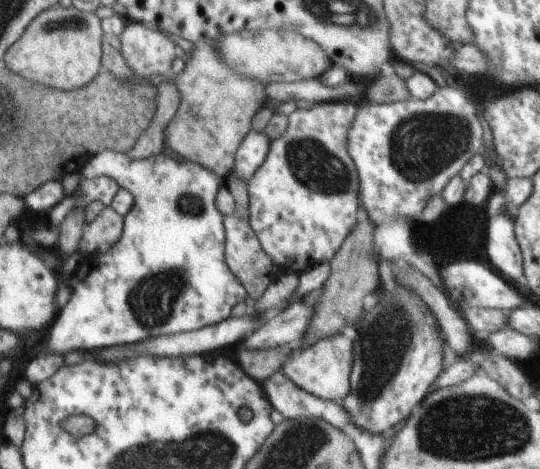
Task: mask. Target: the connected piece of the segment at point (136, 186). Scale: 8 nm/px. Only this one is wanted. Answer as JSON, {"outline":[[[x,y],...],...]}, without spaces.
{"outline":[[[104,149],[95,154],[84,166],[84,172],[89,179],[107,175],[115,179],[123,188],[127,188],[136,197],[135,207],[126,217],[126,226],[123,237],[103,256],[96,268],[93,268],[89,277],[85,281],[73,279],[72,289],[75,297],[71,297],[69,305],[63,309],[63,317],[55,323],[51,331],[51,349],[55,353],[69,353],[69,351],[95,351],[95,349],[105,349],[113,345],[127,345],[127,343],[139,343],[151,337],[161,337],[161,335],[173,335],[173,333],[183,333],[183,331],[199,331],[209,325],[223,323],[225,319],[233,317],[233,307],[251,299],[249,290],[243,285],[235,272],[230,268],[227,255],[228,233],[226,228],[226,215],[219,209],[218,197],[222,187],[227,183],[227,179],[221,177],[215,170],[208,168],[207,165],[199,165],[196,161],[187,161],[187,158],[176,158],[174,155],[162,151],[156,156],[140,160],[127,157],[125,150]]]}

